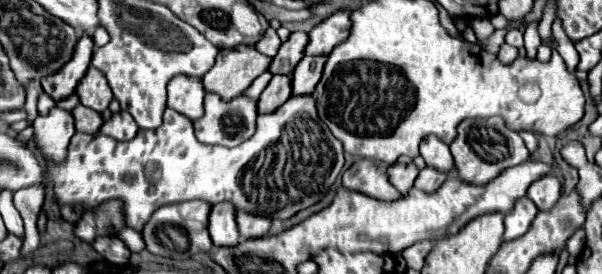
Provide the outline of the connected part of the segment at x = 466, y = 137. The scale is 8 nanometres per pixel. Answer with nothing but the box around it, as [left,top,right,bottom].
[451,117,529,185]

